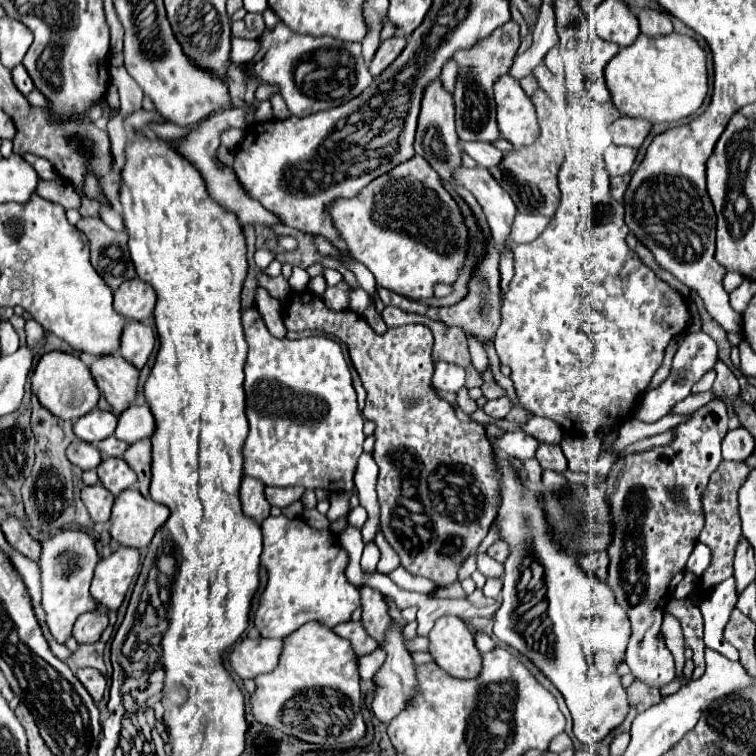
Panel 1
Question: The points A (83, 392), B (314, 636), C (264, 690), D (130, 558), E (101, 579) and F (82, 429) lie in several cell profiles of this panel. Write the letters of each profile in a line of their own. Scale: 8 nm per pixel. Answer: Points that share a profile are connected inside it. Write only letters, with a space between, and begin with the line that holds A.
A
B C
D E
F

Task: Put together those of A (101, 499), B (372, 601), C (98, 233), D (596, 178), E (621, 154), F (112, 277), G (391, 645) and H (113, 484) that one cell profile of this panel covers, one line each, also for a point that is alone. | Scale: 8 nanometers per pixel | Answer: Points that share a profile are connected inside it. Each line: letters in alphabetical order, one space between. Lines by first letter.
A
B
C F
D
E
G
H

